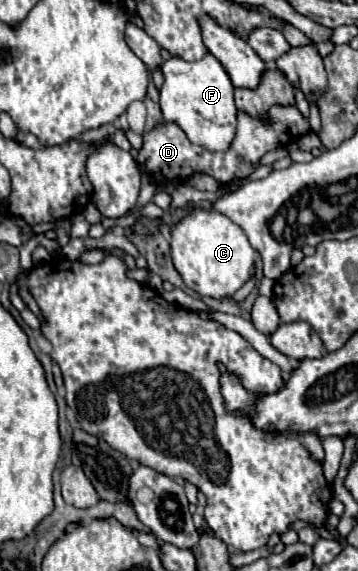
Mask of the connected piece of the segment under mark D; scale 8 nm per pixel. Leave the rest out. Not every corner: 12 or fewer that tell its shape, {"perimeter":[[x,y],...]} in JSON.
{"perimeter":[[296,105],[266,119],[238,111],[236,135],[216,153],[160,121],[136,161],[156,185],[210,175],[250,177],[260,159],[312,131]]}

